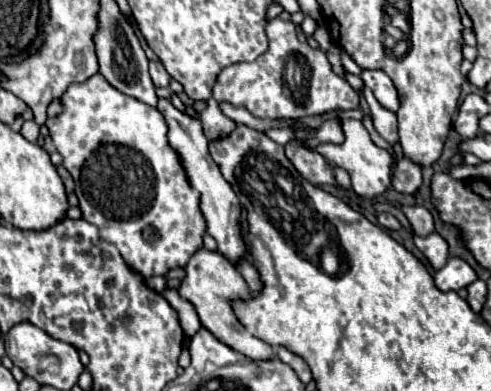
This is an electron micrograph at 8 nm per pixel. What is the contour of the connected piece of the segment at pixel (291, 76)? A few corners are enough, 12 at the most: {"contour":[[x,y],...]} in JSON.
{"contour":[[292,21],[268,51],[222,69],[218,103],[268,119],[359,108]]}

